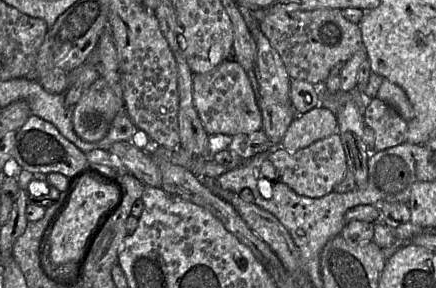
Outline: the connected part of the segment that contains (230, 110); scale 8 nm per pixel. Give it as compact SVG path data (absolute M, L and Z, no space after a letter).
M225 60L213 70L194 74L193 101L206 133L235 136L262 130L262 113L247 72L236 61Z

